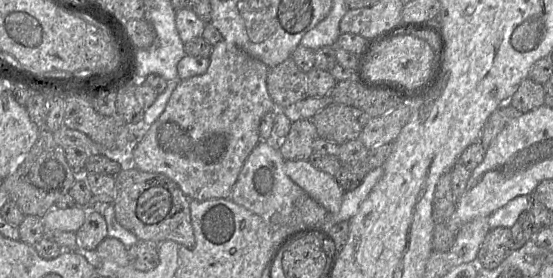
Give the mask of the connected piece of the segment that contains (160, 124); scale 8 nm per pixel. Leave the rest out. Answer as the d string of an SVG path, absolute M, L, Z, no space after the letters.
M224 39L213 46L209 59L210 64L204 74L178 81L178 84L172 92L164 111L154 123L143 130L141 139L137 142L135 148L133 149L133 165L136 168L144 172L165 175L174 181L190 200L230 198L233 186L237 181L238 175L247 157L261 141L259 134L260 120L266 113L277 109L267 90L267 74L269 67L263 62L251 57L243 50Z

